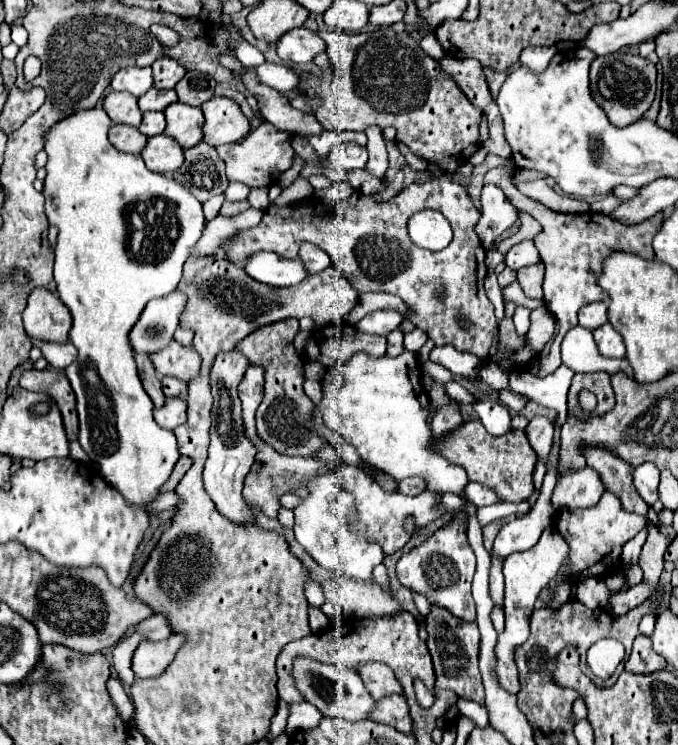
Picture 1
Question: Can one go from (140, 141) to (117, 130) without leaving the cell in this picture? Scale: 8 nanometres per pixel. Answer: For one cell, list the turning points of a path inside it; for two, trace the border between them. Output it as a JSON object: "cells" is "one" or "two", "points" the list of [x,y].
{"cells":"one","points":[[130,131]]}

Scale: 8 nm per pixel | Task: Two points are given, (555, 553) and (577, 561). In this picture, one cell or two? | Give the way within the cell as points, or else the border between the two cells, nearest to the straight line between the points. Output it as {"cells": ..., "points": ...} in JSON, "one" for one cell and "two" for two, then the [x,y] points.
{"cells":"two","points":[[540,590],[545,588],[548,582],[552,581],[552,578],[556,577],[557,571],[566,563],[569,552],[568,543],[552,523]]}

